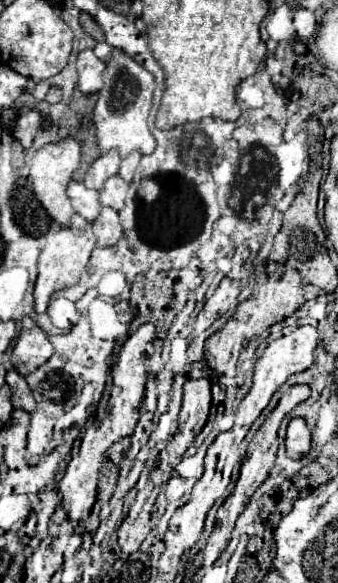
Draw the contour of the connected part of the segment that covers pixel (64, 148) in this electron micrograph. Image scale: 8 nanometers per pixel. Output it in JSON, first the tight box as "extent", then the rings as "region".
{"extent":[29,138,81,226],"region":[[[73,138],[43,146],[41,150],[37,150],[37,154],[33,156],[33,162],[31,162],[29,180],[33,182],[33,192],[35,192],[37,200],[41,202],[41,206],[47,210],[47,214],[63,226],[71,224],[73,208],[71,208],[71,202],[69,202],[65,190],[73,178],[73,172],[79,168],[79,162],[81,162],[81,146]]]}

